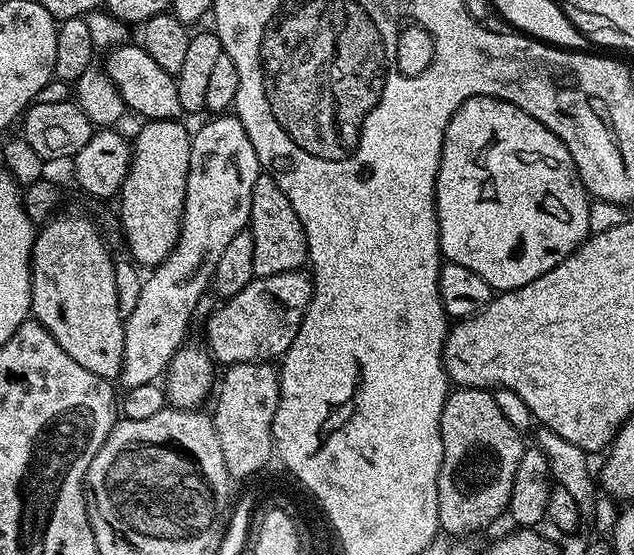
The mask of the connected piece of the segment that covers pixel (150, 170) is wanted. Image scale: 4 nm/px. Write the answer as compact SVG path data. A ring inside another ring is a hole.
M172 118L146 121L145 127L131 142L129 174L123 180L121 226L125 229L128 257L138 267L152 268L175 248L181 231L181 217L187 192L187 172L191 160L191 130L181 120Z

